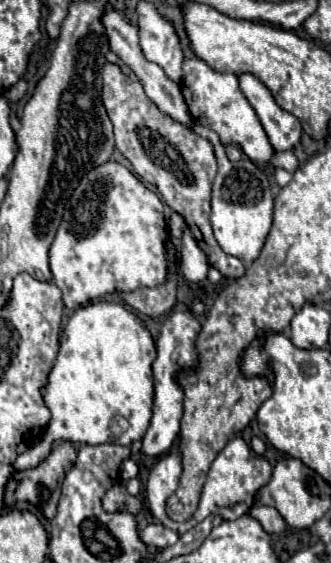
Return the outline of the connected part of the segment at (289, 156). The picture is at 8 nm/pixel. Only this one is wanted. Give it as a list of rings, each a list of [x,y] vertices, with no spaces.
[[[287,150],[287,152],[275,152],[275,154],[271,156],[271,164],[273,164],[273,166],[279,166],[279,168],[285,168],[285,170],[289,170],[289,172],[295,172],[295,168],[299,166],[295,154],[289,152],[289,150]]]

